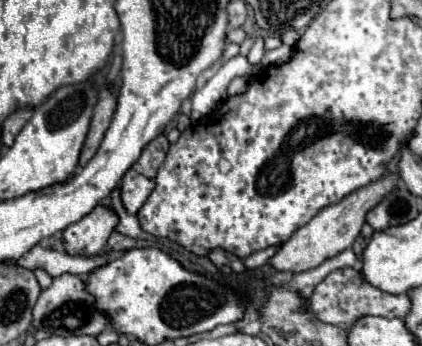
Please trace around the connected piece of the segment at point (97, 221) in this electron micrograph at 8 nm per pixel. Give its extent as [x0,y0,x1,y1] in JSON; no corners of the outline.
[64,208,118,256]

